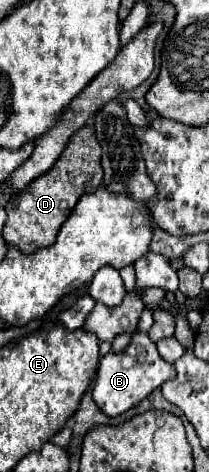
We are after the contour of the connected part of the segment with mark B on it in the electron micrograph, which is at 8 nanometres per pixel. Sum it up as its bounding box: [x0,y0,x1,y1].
[93,333,175,417]

